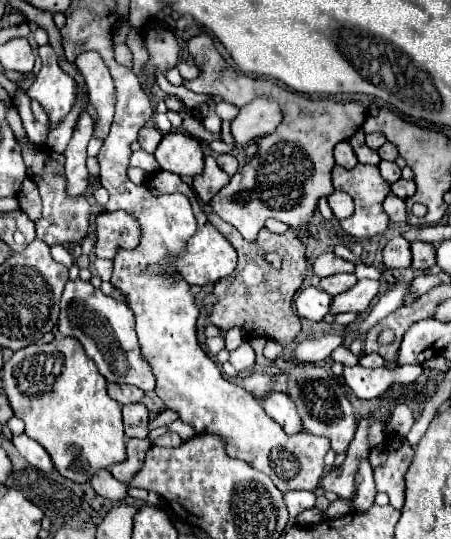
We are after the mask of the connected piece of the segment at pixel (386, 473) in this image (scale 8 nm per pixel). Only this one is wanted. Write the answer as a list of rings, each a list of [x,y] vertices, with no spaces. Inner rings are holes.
[[[395,436],[391,440],[391,446],[387,446],[387,464],[381,468],[375,468],[375,486],[379,492],[385,492],[391,500],[391,506],[395,510],[403,508],[403,496],[405,496],[405,472],[413,460],[413,448],[405,442],[405,438]]]

